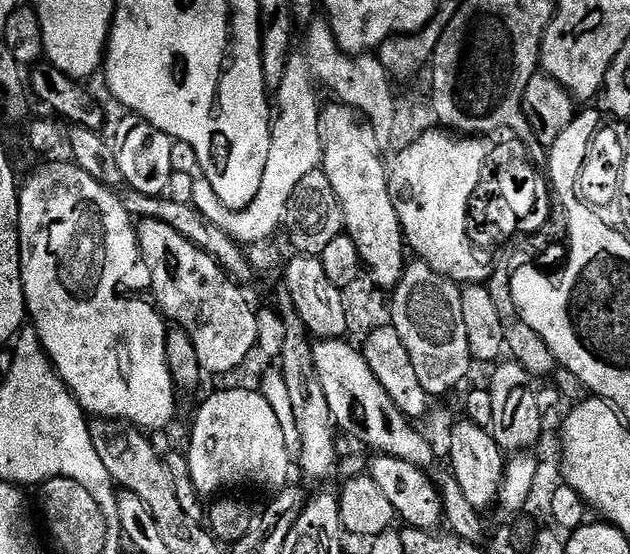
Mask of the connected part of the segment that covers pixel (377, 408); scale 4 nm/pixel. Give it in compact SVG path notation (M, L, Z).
M342 339L316 340L313 343L315 371L327 396L327 403L331 406L334 424L349 436L375 449L374 452L395 456L397 459L410 461L416 467L430 470L435 463L432 445L391 401L391 397L367 365L362 352L348 343Z

